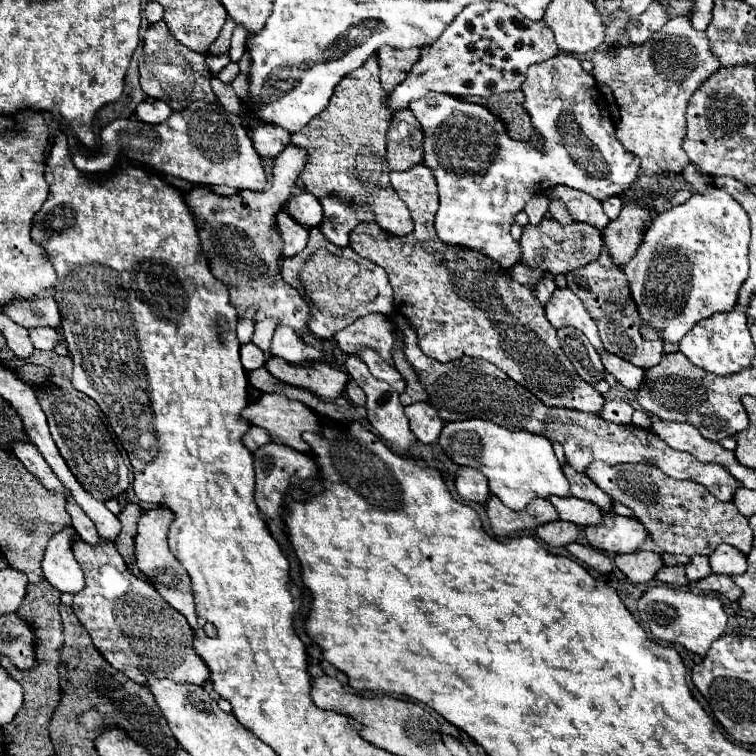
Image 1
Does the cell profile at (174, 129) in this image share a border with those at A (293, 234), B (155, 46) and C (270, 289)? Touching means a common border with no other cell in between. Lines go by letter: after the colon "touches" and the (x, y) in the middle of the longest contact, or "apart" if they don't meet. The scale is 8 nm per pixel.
A: apart
B: touches (195, 101)
C: touches (253, 189)

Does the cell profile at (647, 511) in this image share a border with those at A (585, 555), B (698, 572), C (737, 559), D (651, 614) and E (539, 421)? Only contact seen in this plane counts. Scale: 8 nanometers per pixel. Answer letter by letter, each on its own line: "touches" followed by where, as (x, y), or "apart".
A: apart
B: touches (699, 554)
C: touches (730, 545)
D: apart
E: touches (694, 481)

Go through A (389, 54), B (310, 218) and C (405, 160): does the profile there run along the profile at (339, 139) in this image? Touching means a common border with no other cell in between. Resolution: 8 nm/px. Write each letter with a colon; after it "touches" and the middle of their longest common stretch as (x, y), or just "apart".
A: touches (379, 74)
B: touches (311, 193)
C: touches (385, 143)

